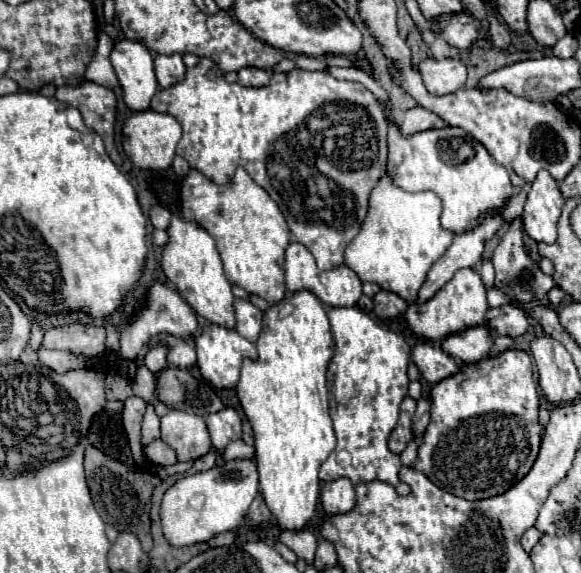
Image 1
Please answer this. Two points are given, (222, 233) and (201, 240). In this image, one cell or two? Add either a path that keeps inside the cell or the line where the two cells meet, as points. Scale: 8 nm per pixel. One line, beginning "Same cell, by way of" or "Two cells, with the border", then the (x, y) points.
Two cells, with the border (180, 213), (182, 218), (196, 222), (214, 238), (223, 264), (224, 274), (228, 282), (231, 282), (231, 285)

